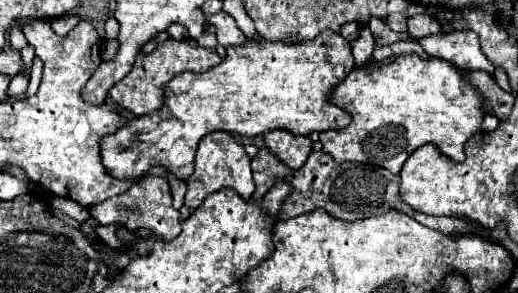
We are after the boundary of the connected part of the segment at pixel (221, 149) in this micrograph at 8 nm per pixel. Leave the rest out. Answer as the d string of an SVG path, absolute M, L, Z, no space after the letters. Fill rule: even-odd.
M219 131L219 133L209 133L199 141L197 147L197 155L195 155L195 171L191 173L191 177L185 179L187 183L187 193L185 193L185 205L189 207L189 211L195 211L207 195L223 189L223 187L231 187L235 189L241 197L249 199L255 191L255 183L253 183L253 175L251 175L251 167L249 167L251 159L245 153L243 145L239 145L235 141L235 137L231 133Z

